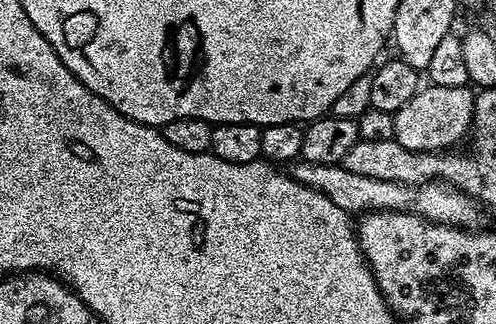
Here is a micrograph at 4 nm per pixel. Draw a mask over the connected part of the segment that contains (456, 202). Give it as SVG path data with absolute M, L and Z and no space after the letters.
M300 159L292 162L291 175L299 183L327 195L327 199L331 199L335 207L345 210L350 215L361 215L366 211L396 209L418 213L419 216L428 217L430 221L437 221L440 225L473 227L478 224L476 221L479 209L473 198L466 197L465 194L444 183L419 186L387 183L379 179L367 179L365 175L355 175L355 171L347 171L344 164L323 165Z

